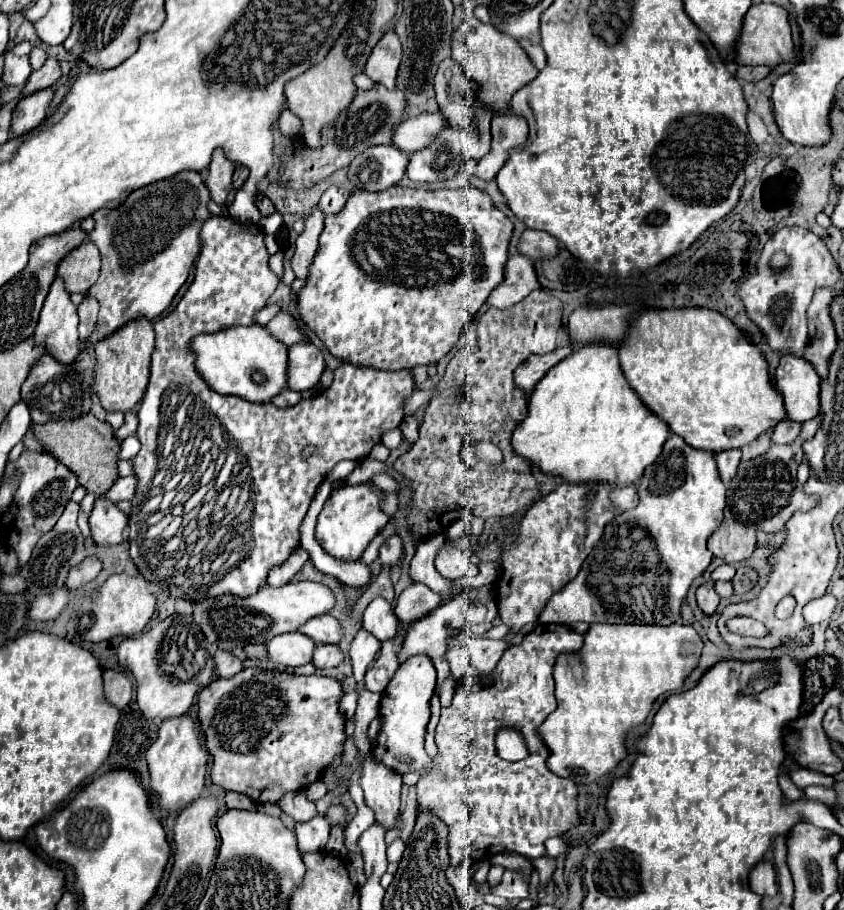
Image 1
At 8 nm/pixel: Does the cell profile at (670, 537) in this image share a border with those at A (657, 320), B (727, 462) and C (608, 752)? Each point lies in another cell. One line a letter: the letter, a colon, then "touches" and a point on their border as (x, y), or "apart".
A: touches (692, 446)
B: touches (718, 470)
C: touches (635, 622)

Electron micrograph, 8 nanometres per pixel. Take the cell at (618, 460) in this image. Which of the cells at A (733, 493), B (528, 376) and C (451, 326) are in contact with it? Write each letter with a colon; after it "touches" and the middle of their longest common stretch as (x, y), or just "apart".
A: apart
B: touches (550, 370)
C: apart

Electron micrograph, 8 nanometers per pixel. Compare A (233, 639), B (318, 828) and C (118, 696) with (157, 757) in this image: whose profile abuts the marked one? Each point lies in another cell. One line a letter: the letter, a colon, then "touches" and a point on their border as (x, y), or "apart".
A: apart
B: apart
C: apart

